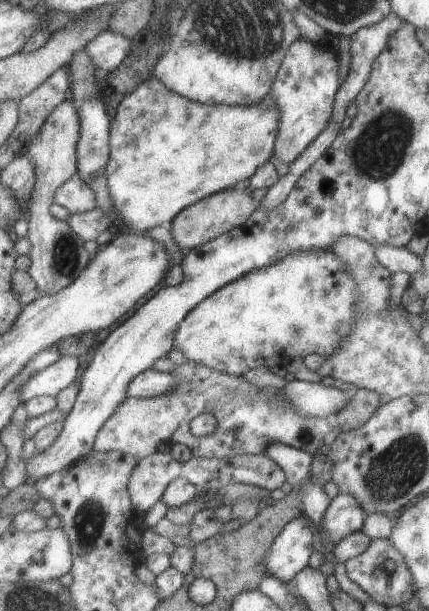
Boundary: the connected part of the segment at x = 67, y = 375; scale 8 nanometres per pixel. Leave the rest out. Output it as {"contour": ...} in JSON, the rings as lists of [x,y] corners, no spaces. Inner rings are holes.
{"contour":[[[61,356],[59,361],[34,375],[22,389],[22,401],[25,403],[34,397],[55,396],[68,388],[79,375],[81,361],[77,356]]]}

